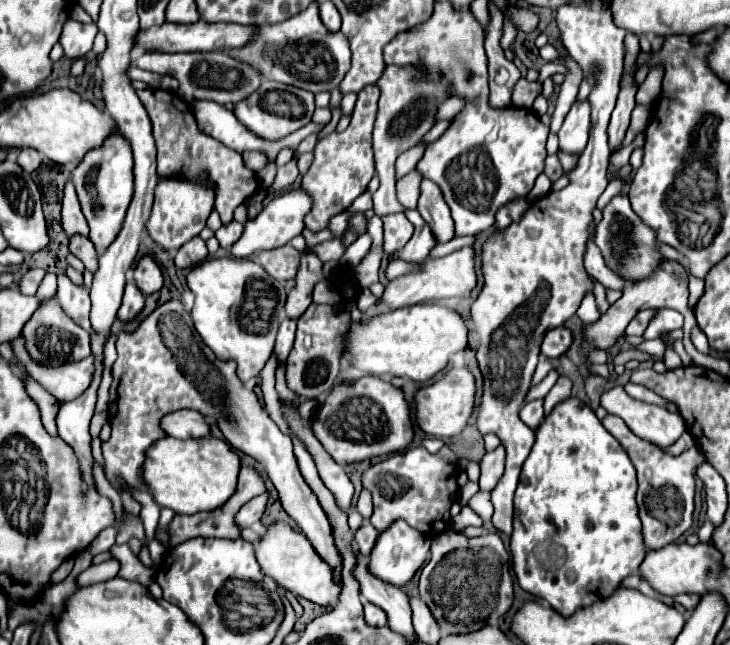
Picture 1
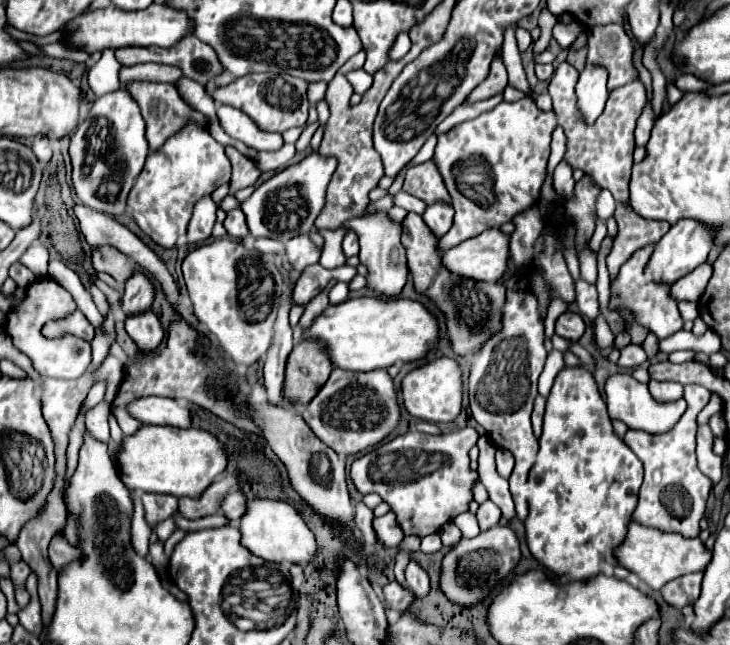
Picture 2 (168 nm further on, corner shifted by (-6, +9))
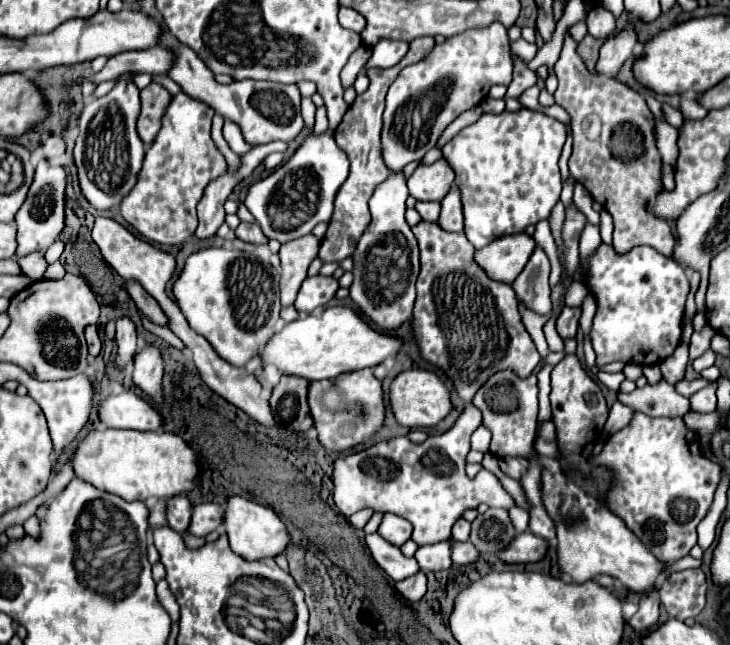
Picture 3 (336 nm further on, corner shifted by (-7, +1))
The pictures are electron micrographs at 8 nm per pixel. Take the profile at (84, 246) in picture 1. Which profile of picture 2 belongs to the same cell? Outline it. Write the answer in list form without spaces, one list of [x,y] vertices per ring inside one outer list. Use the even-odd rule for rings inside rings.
[[[109,245],[91,247],[91,263],[93,263],[95,271],[109,273],[117,281],[127,281],[133,275],[133,267],[127,265],[125,255]]]

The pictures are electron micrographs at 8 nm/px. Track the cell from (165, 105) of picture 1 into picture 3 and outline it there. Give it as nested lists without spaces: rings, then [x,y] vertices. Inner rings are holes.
[[[150,83],[148,87],[144,87],[140,91],[140,115],[138,115],[138,135],[144,141],[144,145],[148,147],[154,141],[154,135],[158,133],[158,125],[160,125],[160,117],[162,111],[166,109],[166,103],[170,103],[170,93],[158,85],[158,83]]]

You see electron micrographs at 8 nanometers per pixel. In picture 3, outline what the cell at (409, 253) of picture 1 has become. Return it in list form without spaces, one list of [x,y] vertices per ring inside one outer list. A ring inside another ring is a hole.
[[[458,185],[450,189],[450,195],[442,199],[442,213],[438,223],[446,227],[446,231],[464,231],[464,215],[462,215],[462,197]]]

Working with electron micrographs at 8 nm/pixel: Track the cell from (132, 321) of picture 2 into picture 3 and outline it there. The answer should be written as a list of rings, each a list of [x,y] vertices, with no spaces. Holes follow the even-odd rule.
[[[146,345],[134,359],[134,385],[150,395],[158,405],[162,405],[162,357],[152,345]]]

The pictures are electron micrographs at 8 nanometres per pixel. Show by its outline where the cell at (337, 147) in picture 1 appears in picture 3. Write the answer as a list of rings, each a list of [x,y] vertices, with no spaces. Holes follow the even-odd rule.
[[[418,37],[410,43],[406,57],[390,67],[390,69],[368,69],[366,75],[370,79],[368,89],[358,95],[354,99],[354,103],[350,105],[350,109],[346,111],[342,123],[338,125],[334,137],[340,149],[346,151],[348,159],[350,159],[350,175],[346,179],[346,183],[340,187],[338,195],[336,195],[336,203],[334,203],[334,215],[328,223],[328,231],[324,235],[324,241],[320,243],[320,253],[318,257],[322,259],[322,263],[334,263],[334,261],[342,261],[346,257],[350,257],[354,253],[354,247],[362,235],[362,231],[368,227],[370,223],[370,211],[368,211],[368,201],[376,189],[378,183],[382,183],[386,179],[386,175],[390,175],[390,171],[384,165],[382,159],[382,143],[380,143],[380,131],[382,131],[382,113],[384,113],[384,97],[388,87],[394,83],[396,75],[412,63],[418,63],[424,55],[430,53],[430,49],[434,47],[434,39],[432,37]]]

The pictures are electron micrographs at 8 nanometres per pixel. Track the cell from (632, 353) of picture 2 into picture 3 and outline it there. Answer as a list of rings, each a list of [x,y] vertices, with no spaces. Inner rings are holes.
[[[600,371],[600,373],[598,373],[598,379],[600,379],[608,389],[618,391],[620,383],[622,383],[626,377],[624,377],[624,373],[606,373],[606,371]]]

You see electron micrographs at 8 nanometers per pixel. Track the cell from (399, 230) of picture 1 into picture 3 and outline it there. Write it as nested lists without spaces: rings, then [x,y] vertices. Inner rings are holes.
[[[420,221],[412,227],[420,245],[422,271],[416,283],[416,305],[412,315],[412,337],[418,353],[424,361],[446,371],[446,377],[454,383],[456,393],[462,401],[472,401],[476,391],[498,371],[514,371],[518,377],[528,377],[540,361],[536,345],[526,331],[518,313],[518,301],[508,283],[494,281],[474,261],[474,247],[468,243],[464,233],[444,231],[436,221]]]

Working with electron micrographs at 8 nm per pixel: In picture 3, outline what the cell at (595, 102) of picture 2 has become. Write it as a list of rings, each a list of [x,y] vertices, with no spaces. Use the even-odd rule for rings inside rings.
[[[628,23],[622,31],[608,37],[608,41],[600,47],[600,59],[598,59],[596,71],[602,77],[614,77],[618,73],[620,65],[628,57],[632,57],[632,49],[636,43],[638,43],[636,29],[632,23]]]

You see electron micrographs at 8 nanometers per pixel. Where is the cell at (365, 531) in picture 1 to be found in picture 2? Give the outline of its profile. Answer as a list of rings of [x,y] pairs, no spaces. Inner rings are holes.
[[[391,511],[381,515],[381,517],[375,517],[373,519],[373,529],[375,529],[377,541],[387,549],[397,547],[403,541],[403,531],[397,527],[397,521],[391,515]]]

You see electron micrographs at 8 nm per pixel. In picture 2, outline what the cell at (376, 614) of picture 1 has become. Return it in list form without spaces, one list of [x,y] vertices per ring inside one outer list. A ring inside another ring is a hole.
[[[397,581],[387,583],[383,587],[383,601],[385,601],[385,609],[387,611],[395,611],[395,613],[403,613],[411,601],[413,601],[413,593],[407,593]]]

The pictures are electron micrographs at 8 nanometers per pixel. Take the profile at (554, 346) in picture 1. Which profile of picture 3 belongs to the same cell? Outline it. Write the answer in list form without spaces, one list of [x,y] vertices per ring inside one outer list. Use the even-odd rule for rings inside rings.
[[[564,307],[558,321],[556,321],[556,329],[560,333],[562,339],[566,337],[576,337],[576,331],[578,331],[578,321],[580,321],[580,307]]]

